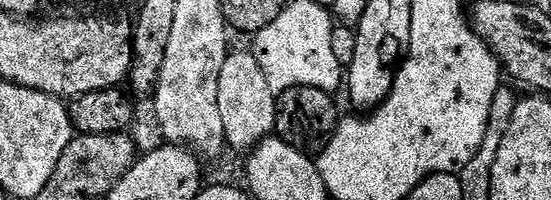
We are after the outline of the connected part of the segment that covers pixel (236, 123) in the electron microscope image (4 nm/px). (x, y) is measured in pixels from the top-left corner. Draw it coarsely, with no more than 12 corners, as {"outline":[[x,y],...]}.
{"outline":[[250,51],[221,66],[217,106],[228,149],[275,131],[277,94]]}

